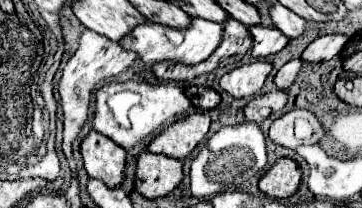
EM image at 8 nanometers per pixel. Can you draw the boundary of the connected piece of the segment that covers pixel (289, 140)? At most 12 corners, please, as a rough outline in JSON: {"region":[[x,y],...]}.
{"region":[[295,109],[275,119],[269,129],[273,143],[297,149],[307,143],[295,135],[299,119],[311,125],[317,143],[325,131],[307,109]]}

